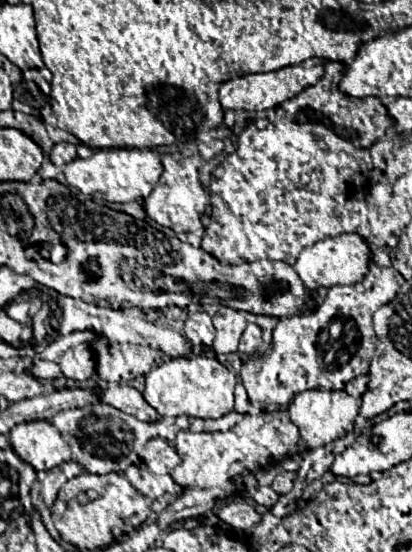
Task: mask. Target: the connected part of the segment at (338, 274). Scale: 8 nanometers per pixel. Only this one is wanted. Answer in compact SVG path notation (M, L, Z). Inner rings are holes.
M341 233L337 237L325 237L317 241L315 245L303 249L293 265L297 271L299 279L303 281L307 291L313 291L315 287L331 287L331 285L351 285L361 281L367 273L367 263L369 263L369 249L365 241L355 235L355 233Z

